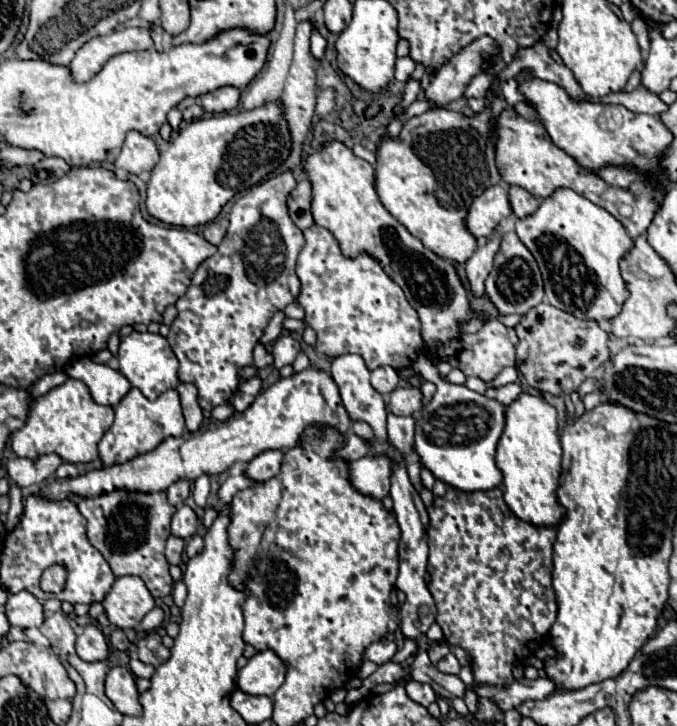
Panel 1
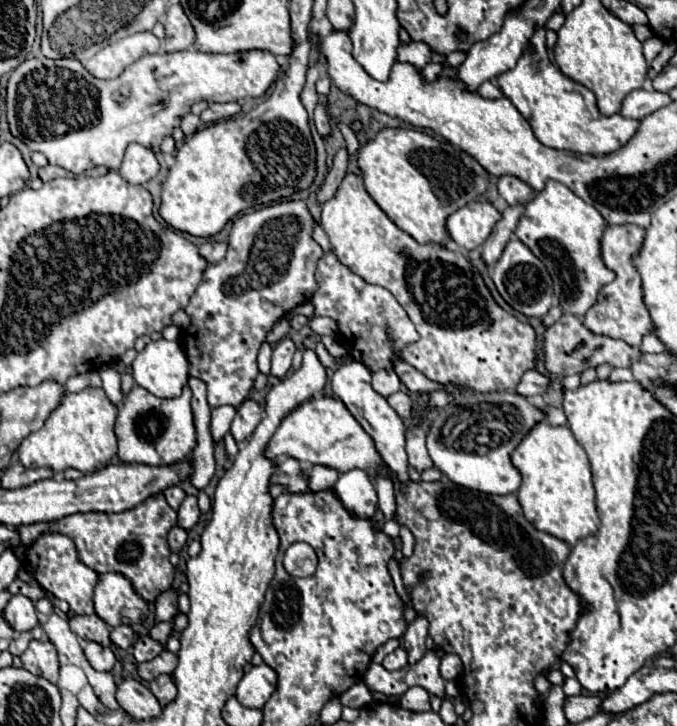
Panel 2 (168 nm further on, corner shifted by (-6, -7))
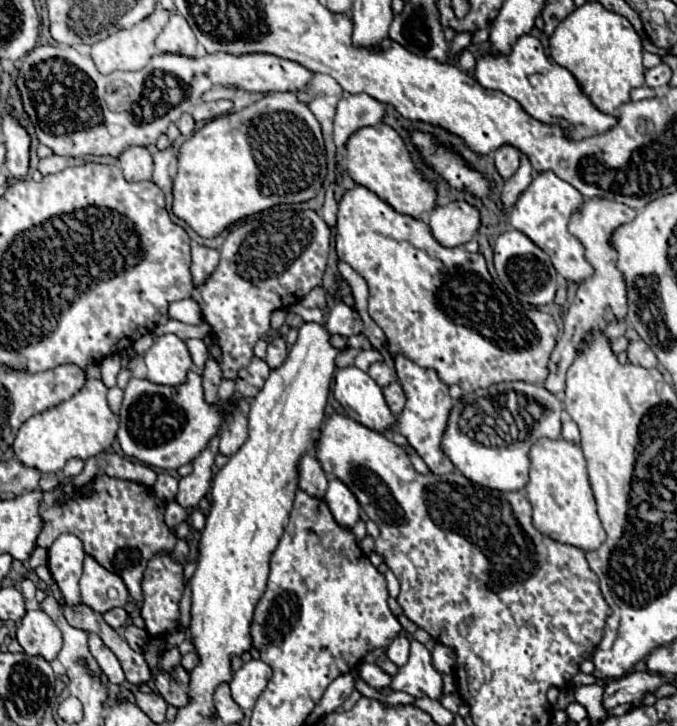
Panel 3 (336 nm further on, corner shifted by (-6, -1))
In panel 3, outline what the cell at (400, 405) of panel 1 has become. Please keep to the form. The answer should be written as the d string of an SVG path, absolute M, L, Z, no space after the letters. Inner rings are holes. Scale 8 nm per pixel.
M392 382L390 386L384 386L382 392L384 392L384 398L386 398L386 404L388 404L390 412L392 414L400 414L402 408L404 408L404 402L406 402L406 396L404 396L400 384Z

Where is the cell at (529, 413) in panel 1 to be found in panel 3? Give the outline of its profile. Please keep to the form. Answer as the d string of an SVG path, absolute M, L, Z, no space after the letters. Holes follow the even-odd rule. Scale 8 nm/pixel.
M542 438L532 446L530 462L530 482L526 492L534 510L534 526L542 534L562 544L576 546L584 552L596 550L600 546L600 532L604 534L604 528L600 526L594 494L586 474L586 460L580 446L570 444L564 438Z

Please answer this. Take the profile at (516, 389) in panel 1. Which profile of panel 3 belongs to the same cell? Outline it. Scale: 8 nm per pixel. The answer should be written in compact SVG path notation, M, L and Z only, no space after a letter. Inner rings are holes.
M566 420L564 424L562 424L562 438L566 438L568 442L572 442L572 444L580 444L580 434L578 434L578 426L572 422L572 420Z

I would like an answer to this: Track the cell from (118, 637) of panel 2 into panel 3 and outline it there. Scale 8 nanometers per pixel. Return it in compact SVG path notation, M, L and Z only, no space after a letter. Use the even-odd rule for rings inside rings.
M112 608L112 610L104 612L102 616L104 616L104 620L106 620L112 628L120 628L120 626L124 626L126 620L128 620L128 614L126 614L124 608Z

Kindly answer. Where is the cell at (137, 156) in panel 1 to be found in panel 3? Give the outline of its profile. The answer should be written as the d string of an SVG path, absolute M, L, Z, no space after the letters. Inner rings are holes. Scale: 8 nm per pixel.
M130 146L118 156L120 168L128 182L148 180L152 176L152 156L144 146Z

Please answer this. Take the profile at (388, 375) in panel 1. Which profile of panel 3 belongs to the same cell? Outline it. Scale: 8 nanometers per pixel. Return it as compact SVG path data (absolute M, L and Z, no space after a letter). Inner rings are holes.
M374 362L370 368L368 368L368 374L376 380L378 386L388 386L392 382L396 382L396 374L394 374L394 368L388 366L386 362Z

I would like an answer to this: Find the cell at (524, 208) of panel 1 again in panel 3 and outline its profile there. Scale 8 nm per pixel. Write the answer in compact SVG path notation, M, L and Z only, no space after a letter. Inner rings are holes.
M504 144L504 146L494 150L496 168L504 180L510 178L510 174L514 174L514 170L518 170L518 158L520 158L518 148L514 148L510 144Z

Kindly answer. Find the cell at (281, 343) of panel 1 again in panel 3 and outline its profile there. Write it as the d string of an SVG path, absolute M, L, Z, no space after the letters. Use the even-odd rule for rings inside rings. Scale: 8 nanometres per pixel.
M276 336L270 344L268 344L268 354L266 354L266 364L270 368L278 368L284 360L286 360L288 348L286 348L286 340Z

